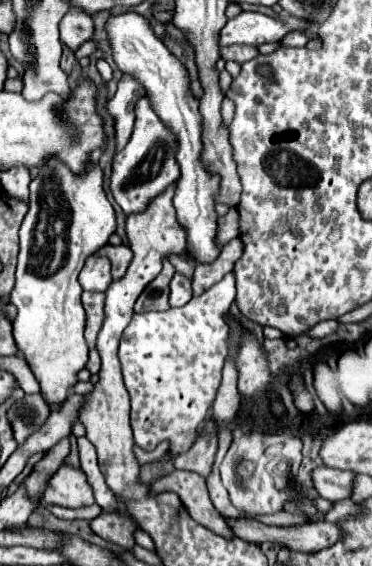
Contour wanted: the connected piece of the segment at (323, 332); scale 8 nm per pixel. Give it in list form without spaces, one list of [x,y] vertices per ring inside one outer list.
[[[324,320],[324,322],[318,322],[314,328],[308,330],[308,336],[314,336],[314,338],[322,338],[322,336],[328,336],[332,332],[336,332],[338,328],[338,322],[336,320]]]

